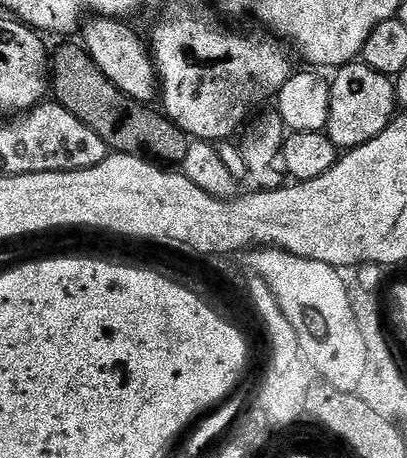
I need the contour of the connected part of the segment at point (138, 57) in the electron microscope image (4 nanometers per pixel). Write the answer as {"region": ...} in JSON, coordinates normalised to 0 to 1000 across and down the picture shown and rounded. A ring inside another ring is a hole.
{"region":[[[236,37],[229,39],[229,50],[209,48],[206,59],[206,94],[201,92],[204,109],[214,111],[216,122],[231,133],[231,142],[241,142],[246,157],[285,188],[310,212],[319,212],[334,225],[356,229],[371,227],[376,221],[373,205],[381,210],[388,199],[388,157],[381,135],[373,127],[373,116],[361,92],[354,94],[334,79],[332,68],[312,59],[312,48],[297,46],[292,39]]]}

